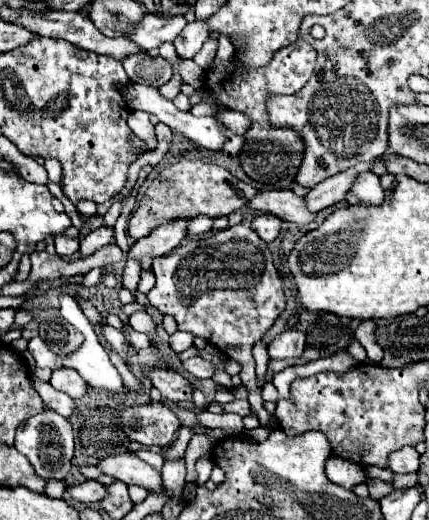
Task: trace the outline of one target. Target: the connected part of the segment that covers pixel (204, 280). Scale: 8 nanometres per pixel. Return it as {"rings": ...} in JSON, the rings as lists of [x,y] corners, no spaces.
{"rings":[[[249,222],[237,224],[225,230],[215,232],[209,238],[203,240],[188,240],[176,248],[171,255],[156,257],[152,264],[155,272],[155,286],[149,290],[147,298],[149,302],[163,314],[171,314],[179,330],[191,332],[193,336],[205,338],[209,344],[217,346],[221,352],[225,352],[229,358],[241,364],[242,385],[249,390],[249,402],[253,412],[259,418],[261,426],[269,424],[271,414],[263,408],[261,390],[257,388],[256,363],[253,360],[253,344],[271,328],[275,318],[285,308],[285,296],[283,296],[283,282],[273,266],[271,252],[267,250],[267,244],[257,236],[257,232],[251,228]]]}

